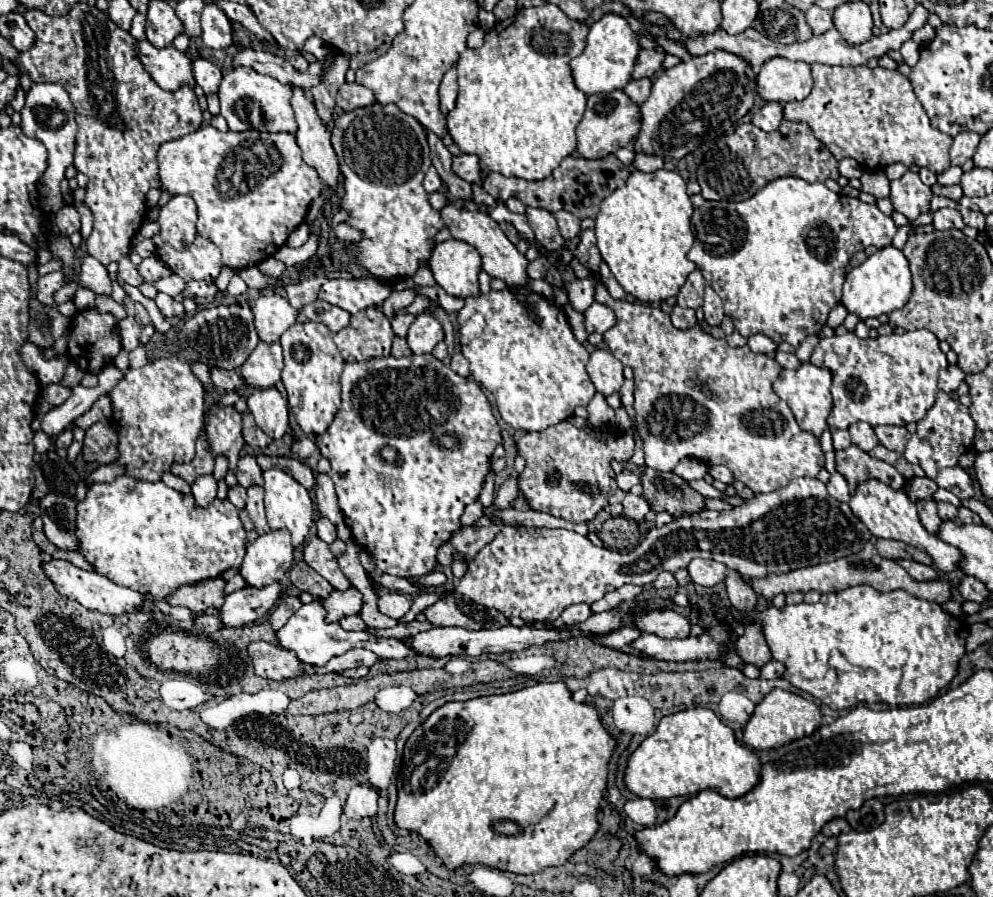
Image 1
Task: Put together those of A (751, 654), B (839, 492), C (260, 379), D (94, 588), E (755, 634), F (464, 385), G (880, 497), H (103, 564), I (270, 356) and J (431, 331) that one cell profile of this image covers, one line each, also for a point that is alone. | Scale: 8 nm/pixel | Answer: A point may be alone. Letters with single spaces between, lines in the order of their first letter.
A E
B
C I
D
F
G
H
J

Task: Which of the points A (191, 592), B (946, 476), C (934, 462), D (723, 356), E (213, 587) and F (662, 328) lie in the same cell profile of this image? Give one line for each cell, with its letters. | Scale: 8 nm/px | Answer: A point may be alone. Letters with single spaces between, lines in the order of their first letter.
A E
B
C
D F

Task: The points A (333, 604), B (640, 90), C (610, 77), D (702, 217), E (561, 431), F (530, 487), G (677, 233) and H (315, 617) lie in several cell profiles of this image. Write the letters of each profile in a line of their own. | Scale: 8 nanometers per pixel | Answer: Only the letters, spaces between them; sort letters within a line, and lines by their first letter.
A
B
C
D
E F
G
H

